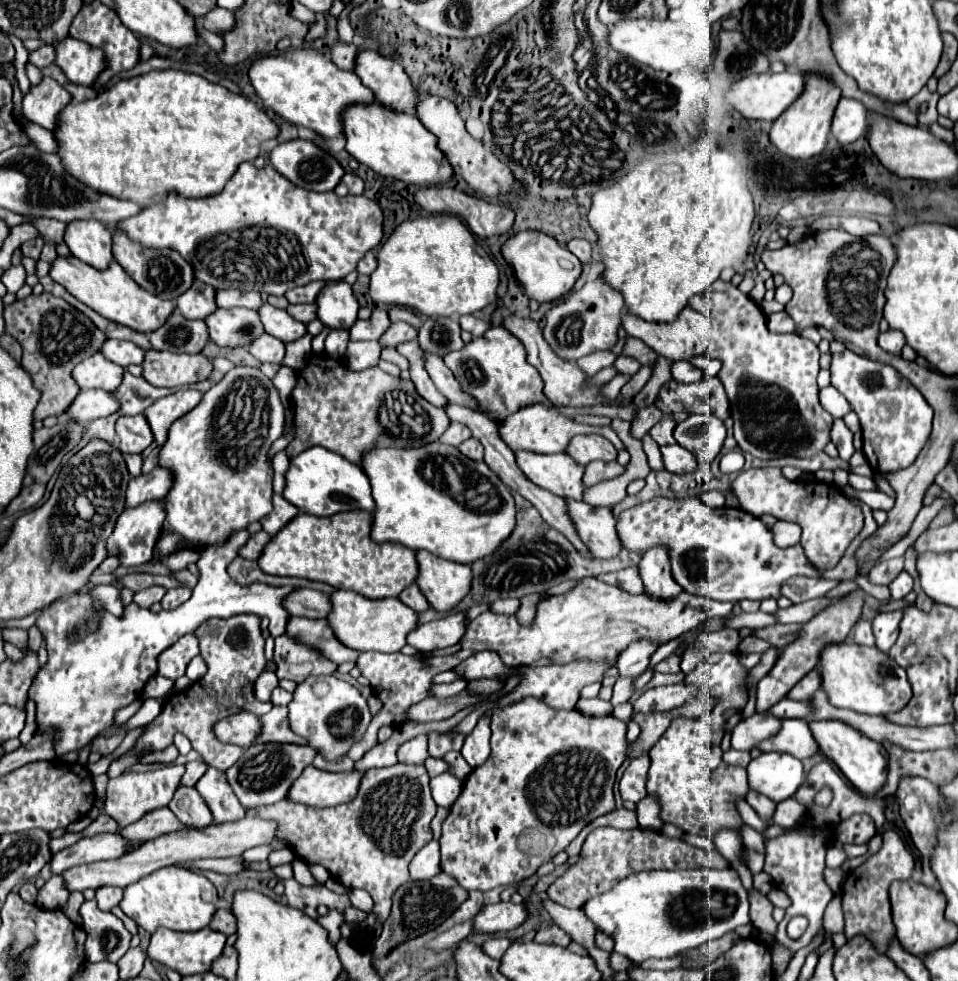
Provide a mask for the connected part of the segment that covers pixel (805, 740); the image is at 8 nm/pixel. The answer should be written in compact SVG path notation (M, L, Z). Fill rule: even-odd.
M782 719L780 731L768 741L760 741L756 745L760 751L780 751L780 753L792 753L794 757L806 759L812 757L818 751L818 743L814 741L808 721L804 719Z

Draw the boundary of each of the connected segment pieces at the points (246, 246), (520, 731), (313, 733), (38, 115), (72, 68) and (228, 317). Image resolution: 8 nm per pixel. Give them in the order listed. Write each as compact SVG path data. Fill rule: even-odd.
M250 161L238 165L228 185L212 197L176 197L170 193L156 205L146 205L144 213L120 221L112 231L122 231L132 241L148 249L176 249L192 267L198 281L220 289L258 291L266 295L284 295L288 289L308 285L312 281L342 281L356 269L366 251L382 239L382 211L364 195L338 197L332 191L316 193L292 185L270 163L262 169Z
M526 697L524 701L518 701L518 703L514 703L514 705L506 707L506 709L500 709L500 711L496 711L492 715L492 739L490 739L490 745L492 745L490 757L486 759L484 765L476 767L468 775L468 779L464 781L462 795L450 807L450 815L444 821L444 825L442 825L442 837L440 837L440 867L442 867L444 873L452 875L466 891L472 891L472 889L490 891L494 887L512 885L512 883L518 883L518 881L534 875L536 869L542 863L550 861L558 851L562 851L582 831L582 827L586 827L592 819L596 819L596 817L600 817L604 813L610 813L614 809L612 787L614 787L614 781L616 781L616 771L622 765L622 761L626 759L626 751L628 751L626 725L620 719L616 719L614 715L586 717L586 715L574 711L574 709L572 711L556 711L556 709L550 709L548 705L544 705L542 701L538 701L536 697ZM528 829L534 829L534 847L524 849L520 843L522 843L522 835Z
M314 675L302 681L294 691L294 699L288 705L288 711L290 711L288 713L290 729L300 737L304 737L308 745L316 749L316 753L330 763L340 763L344 757L348 757L348 749L356 741L360 741L360 737L364 737L372 721L370 709L362 693L354 685L334 675L332 675L332 685ZM322 687L324 687L324 693L318 693L318 689L322 691Z
M42 77L38 85L32 85L30 91L24 93L22 111L24 111L24 117L34 121L36 125L54 129L56 113L66 103L70 103L70 95L64 91L64 87L50 77Z
M66 37L56 43L54 63L62 69L70 83L92 85L98 73L104 69L104 53L84 41Z
M244 307L218 309L208 317L206 325L210 339L220 347L248 347L256 337L264 335L260 315Z

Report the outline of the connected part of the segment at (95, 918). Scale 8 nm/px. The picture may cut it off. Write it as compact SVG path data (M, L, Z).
M94 899L82 903L80 915L82 915L82 927L88 933L88 937L86 937L86 957L88 957L88 961L92 961L92 963L96 963L96 961L112 961L112 963L116 963L128 951L130 933L124 927L124 923L114 913L104 913L96 905Z

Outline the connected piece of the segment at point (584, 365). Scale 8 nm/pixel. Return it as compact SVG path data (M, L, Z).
M604 351L604 353L590 353L588 357L582 357L578 361L578 367L584 369L584 373L588 375L596 375L600 369L610 367L616 361L616 353L612 351Z

